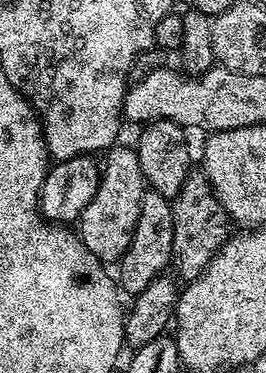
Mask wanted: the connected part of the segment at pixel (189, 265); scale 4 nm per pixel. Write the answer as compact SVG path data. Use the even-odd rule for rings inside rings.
M201 169L190 170L182 188L171 202L175 221L175 237L171 237L171 271L178 280L192 281L203 274L207 265L211 265L230 234L231 220Z

